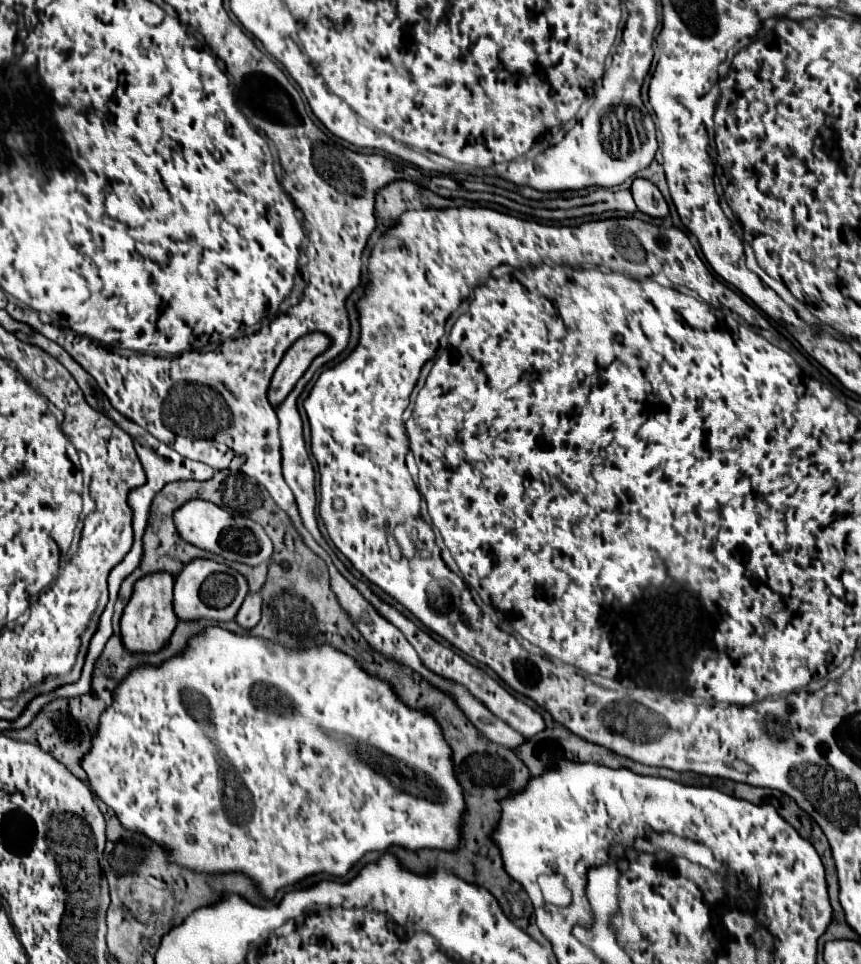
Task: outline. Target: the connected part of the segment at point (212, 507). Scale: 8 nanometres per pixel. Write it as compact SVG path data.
M191 499L183 507L179 507L175 511L175 525L187 543L213 551L227 561L259 565L269 561L273 555L273 543L259 523L245 517L231 517L225 509L205 499Z

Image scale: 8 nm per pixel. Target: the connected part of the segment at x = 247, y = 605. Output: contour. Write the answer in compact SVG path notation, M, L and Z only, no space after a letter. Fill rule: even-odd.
M249 593L237 613L237 623L245 629L251 629L259 623L261 619L261 607L263 607L263 599L261 593Z

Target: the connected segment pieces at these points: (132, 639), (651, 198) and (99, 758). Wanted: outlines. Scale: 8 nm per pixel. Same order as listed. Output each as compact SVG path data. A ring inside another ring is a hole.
M167 571L149 573L135 583L133 595L121 617L121 635L129 651L159 651L169 641L177 625L177 615L173 611L173 583L175 577Z
M635 179L631 193L633 193L635 205L641 213L645 213L649 217L667 217L669 215L667 201L663 199L661 191L651 181Z
M207 627L203 633L199 635L193 635L187 639L187 647L171 657L169 661L161 663L161 665L137 665L137 667L131 667L129 675L115 687L113 691L113 703L101 713L101 721L99 721L99 729L95 733L95 737L91 739L91 749L89 753L81 759L81 767L83 771L87 773L87 783L89 783L89 789L93 795L97 795L107 807L111 807L115 811L115 817L119 819L119 823L129 829L129 831L135 831L135 833L143 833L147 839L151 839L153 843L157 843L163 851L165 851L165 857L169 863L173 865L179 865L179 867L185 867L193 873L203 873L203 875L219 875L219 873L243 873L247 875L255 885L257 889L261 891L261 895L265 899L273 899L275 893L285 887L285 885L295 885L299 883L301 879L309 877L309 875L315 875L315 873L329 873L329 875L337 875L337 877L343 877L347 875L347 871L369 851L387 851L389 847L397 845L397 847L403 847L407 851L419 851L419 849L443 849L443 851L455 851L459 847L459 841L461 841L461 825L463 825L463 813L465 813L465 797L463 797L463 787L461 783L457 781L455 777L455 769L453 769L453 751L449 747L449 743L445 741L443 737L443 731L441 731L441 725L437 723L437 719L433 715L429 715L429 711L419 711L419 709L411 709L411 707L405 707L405 703L401 701L401 697L395 693L395 689L391 687L389 681L381 679L381 677L373 677L369 675L365 669L361 669L361 665L347 653L343 651L337 651L333 645L317 645L317 647L311 647L311 649L291 649L291 647L285 647L283 643L277 643L277 641L269 641L269 639L259 639L259 637L253 637L253 635L239 635L239 633L231 633L227 629L221 629L221 627Z

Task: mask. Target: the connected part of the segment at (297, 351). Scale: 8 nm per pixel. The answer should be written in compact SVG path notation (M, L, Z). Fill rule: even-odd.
M311 333L311 335L299 337L289 347L269 387L269 401L273 401L275 407L285 399L285 395L291 391L297 379L301 379L301 375L307 371L311 361L317 355L321 355L325 349L329 349L329 345L331 345L331 339L325 333Z

